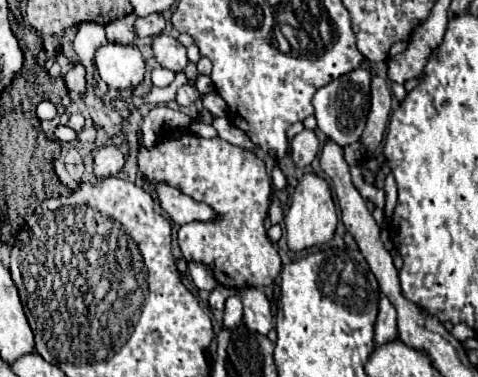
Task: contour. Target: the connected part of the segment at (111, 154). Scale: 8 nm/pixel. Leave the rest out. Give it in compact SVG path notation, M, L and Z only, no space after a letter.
M117 144L103 146L95 152L95 162L93 162L95 176L99 178L115 176L123 166L125 166L125 156Z

